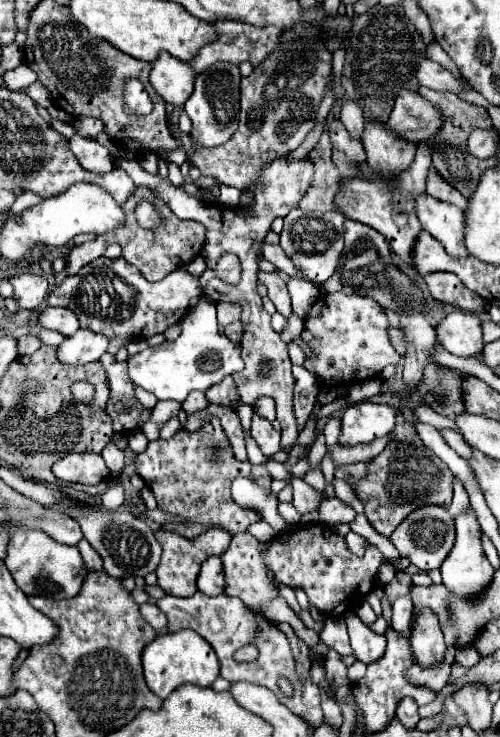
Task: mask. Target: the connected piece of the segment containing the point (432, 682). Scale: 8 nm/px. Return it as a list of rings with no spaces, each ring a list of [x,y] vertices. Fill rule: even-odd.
[[[417,663],[413,667],[409,667],[405,679],[411,683],[411,685],[417,685],[417,687],[425,687],[429,691],[441,691],[445,685],[447,685],[447,679],[451,675],[451,665],[449,663],[441,663],[439,667],[431,667],[431,669],[423,669],[419,667]]]

